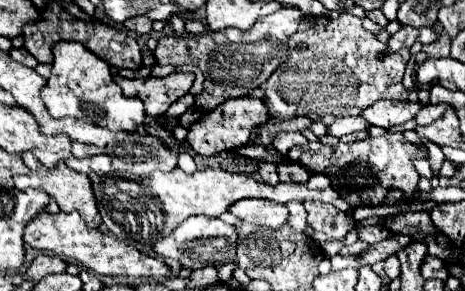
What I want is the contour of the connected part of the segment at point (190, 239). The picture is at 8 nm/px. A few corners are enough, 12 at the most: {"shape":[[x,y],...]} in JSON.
{"shape":[[190,216],[154,244],[184,268],[236,262],[236,228]]}

